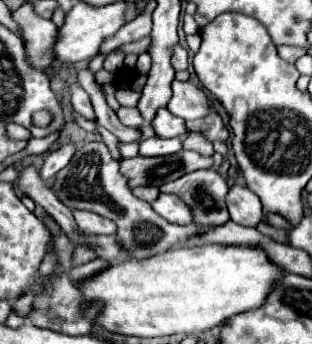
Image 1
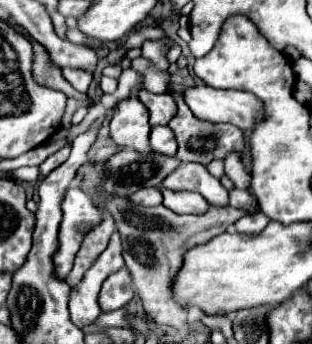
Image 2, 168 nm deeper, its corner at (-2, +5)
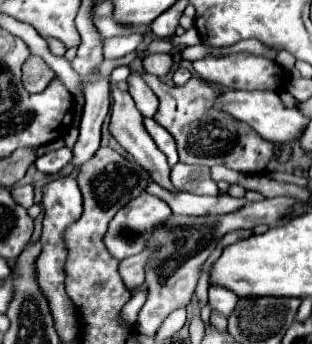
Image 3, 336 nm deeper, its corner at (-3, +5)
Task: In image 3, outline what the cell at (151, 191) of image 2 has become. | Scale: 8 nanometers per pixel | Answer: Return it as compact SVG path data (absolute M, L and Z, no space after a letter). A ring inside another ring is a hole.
M141 193L111 219L105 235L109 253L119 261L141 253L147 247L149 231L155 223L167 221L167 215L171 215L171 209L165 201L155 195Z

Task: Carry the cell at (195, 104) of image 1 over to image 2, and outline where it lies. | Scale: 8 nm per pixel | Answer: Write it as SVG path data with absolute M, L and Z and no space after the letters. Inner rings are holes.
M198 85L184 91L184 101L198 119L212 123L232 123L252 131L264 119L264 103L246 91L224 91Z

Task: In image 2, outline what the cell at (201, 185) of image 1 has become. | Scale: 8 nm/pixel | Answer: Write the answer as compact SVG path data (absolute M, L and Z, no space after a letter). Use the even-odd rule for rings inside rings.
M180 163L178 169L162 181L162 185L172 191L198 191L210 201L210 205L222 207L228 203L228 191L200 163Z

